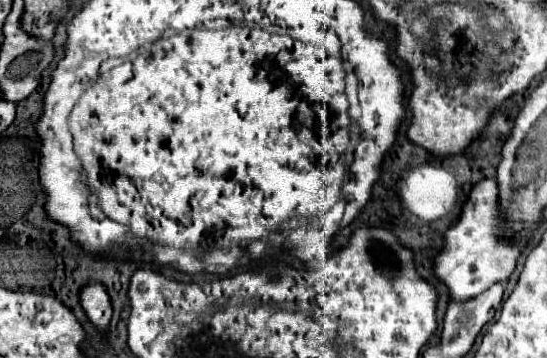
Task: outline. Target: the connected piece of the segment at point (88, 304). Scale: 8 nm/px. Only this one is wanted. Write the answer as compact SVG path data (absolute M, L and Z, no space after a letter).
M91 284L81 290L81 306L97 328L107 330L111 320L111 302L101 284Z

